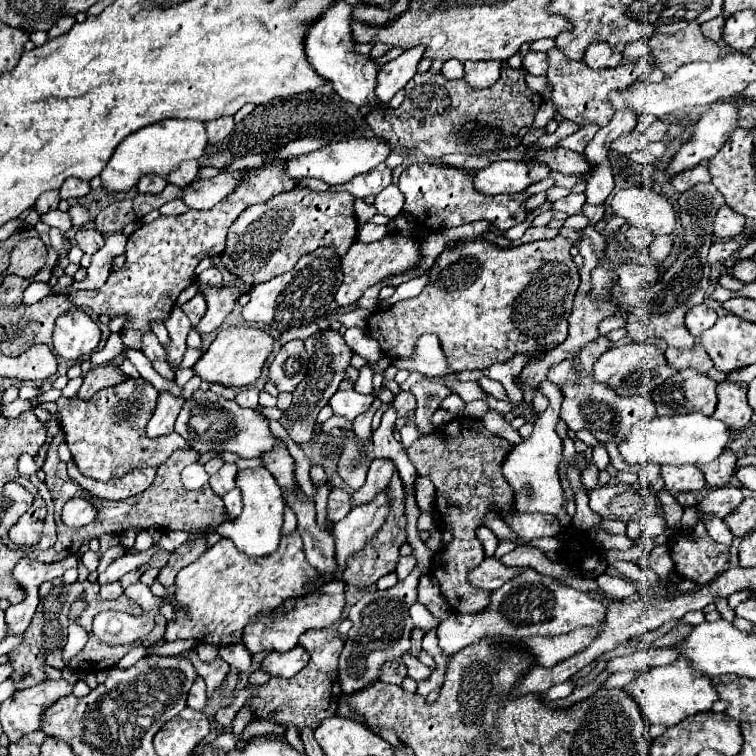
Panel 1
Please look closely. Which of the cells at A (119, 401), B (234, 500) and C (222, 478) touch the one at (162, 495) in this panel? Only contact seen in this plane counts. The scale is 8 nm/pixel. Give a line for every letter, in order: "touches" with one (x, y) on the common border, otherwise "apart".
A: touches (172, 453)
B: touches (223, 506)
C: touches (214, 491)

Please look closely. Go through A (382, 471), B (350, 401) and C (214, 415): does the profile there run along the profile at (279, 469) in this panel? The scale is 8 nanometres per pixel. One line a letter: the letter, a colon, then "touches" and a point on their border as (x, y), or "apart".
A: apart
B: apart
C: touches (272, 450)

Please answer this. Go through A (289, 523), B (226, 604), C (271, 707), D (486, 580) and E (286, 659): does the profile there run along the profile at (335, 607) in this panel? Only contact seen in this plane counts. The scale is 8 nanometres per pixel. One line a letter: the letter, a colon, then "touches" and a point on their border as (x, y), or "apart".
A: apart
B: touches (251, 621)
C: touches (314, 629)
D: apart
E: touches (284, 651)

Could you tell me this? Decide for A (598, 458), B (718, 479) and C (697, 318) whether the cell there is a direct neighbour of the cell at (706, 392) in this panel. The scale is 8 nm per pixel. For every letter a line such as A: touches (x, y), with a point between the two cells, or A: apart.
A: apart
B: apart
C: apart

